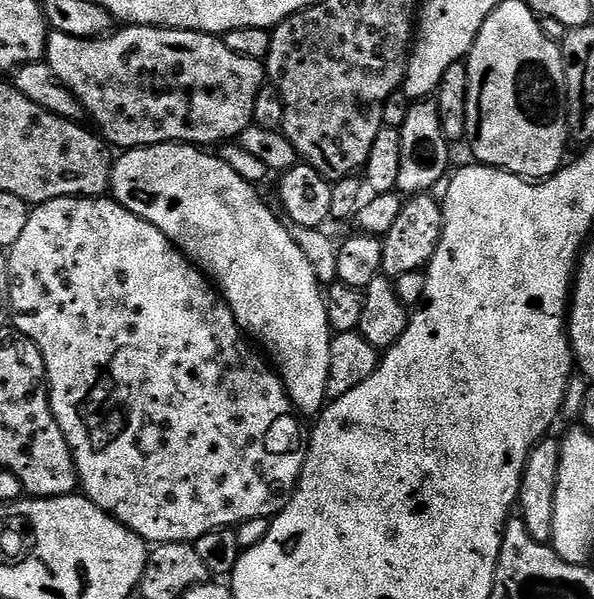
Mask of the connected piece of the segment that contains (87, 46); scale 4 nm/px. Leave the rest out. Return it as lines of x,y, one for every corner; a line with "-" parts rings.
123,26
112,31
109,36
100,36
97,40
73,38
69,34
51,32
47,37
46,63
55,71
55,77
67,86
67,89
83,105
84,113
95,119
94,127
101,133
102,139
108,145
116,144
119,150
128,148
146,148
149,144
190,144
192,146
218,145
220,142
231,142
246,130
252,127
255,115
253,106
257,102
257,94
265,83
265,68
260,61
245,58
241,54
233,54
229,46
218,35
210,32
186,32
180,28
149,28
146,26

